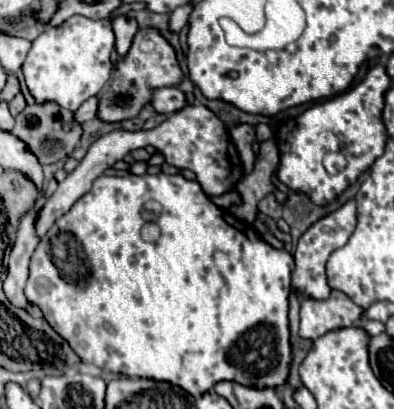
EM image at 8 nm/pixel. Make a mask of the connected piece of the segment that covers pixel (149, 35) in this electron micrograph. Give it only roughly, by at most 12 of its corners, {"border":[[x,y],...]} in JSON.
{"border":[[156,29],[138,31],[98,95],[106,123],[134,119],[156,87],[182,81]]}

